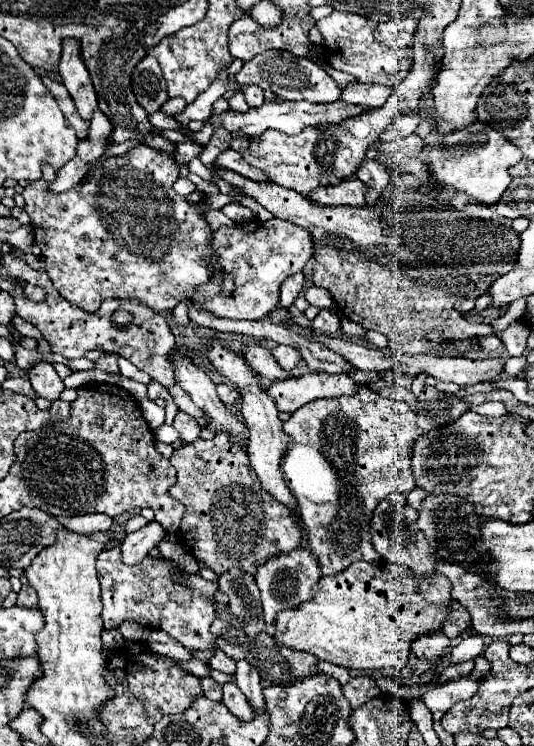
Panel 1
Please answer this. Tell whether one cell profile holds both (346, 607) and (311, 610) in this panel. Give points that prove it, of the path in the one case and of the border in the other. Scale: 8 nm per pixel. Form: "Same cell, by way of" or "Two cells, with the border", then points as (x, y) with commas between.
Same cell, by way of (328, 608)

